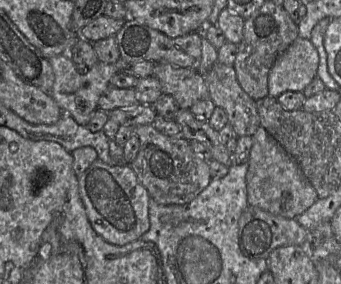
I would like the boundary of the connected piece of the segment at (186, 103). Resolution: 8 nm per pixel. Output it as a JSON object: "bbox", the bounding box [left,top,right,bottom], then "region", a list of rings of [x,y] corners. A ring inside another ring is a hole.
{"bbox":[153,64,209,110],"region":[[[156,64],[153,76],[160,81],[163,94],[172,96],[180,109],[189,110],[197,101],[209,99],[204,76],[197,71]]]}

